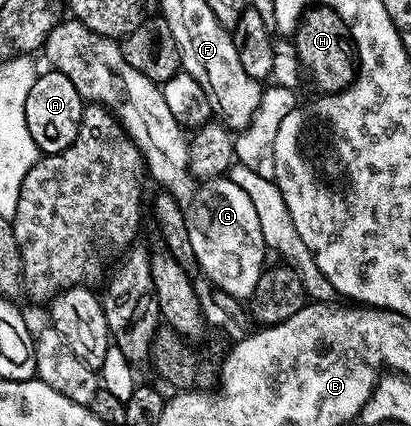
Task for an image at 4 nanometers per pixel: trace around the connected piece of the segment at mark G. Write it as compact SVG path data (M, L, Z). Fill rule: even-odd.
M75 18L61 19L42 47L43 54L48 55L48 60L55 71L66 74L70 82L78 90L78 94L85 101L93 104L102 104L112 111L112 115L119 120L120 125L128 131L128 137L138 146L144 155L144 167L147 175L152 176L160 183L182 206L182 214L186 214L186 230L190 230L190 246L194 246L196 268L204 271L217 285L219 291L234 297L238 302L247 301L254 294L254 286L258 286L258 278L266 270L264 254L266 247L262 236L261 223L258 222L257 211L250 195L246 194L240 186L236 186L229 178L208 178L198 183L197 177L188 167L189 137L186 129L177 122L174 114L170 114L170 106L166 106L163 87L155 84L146 74L134 70L126 58L122 58L119 43L111 36L103 36L90 30Z

